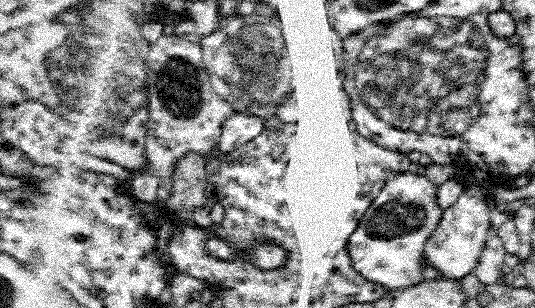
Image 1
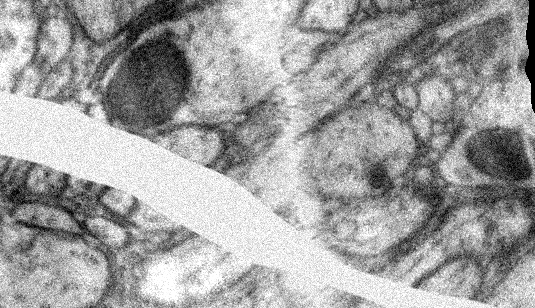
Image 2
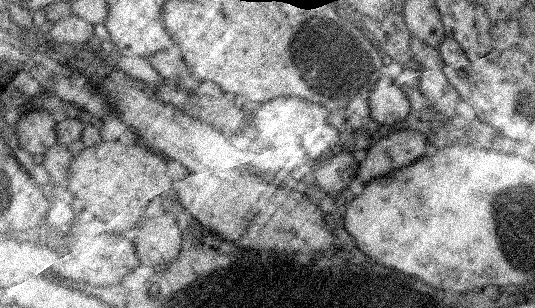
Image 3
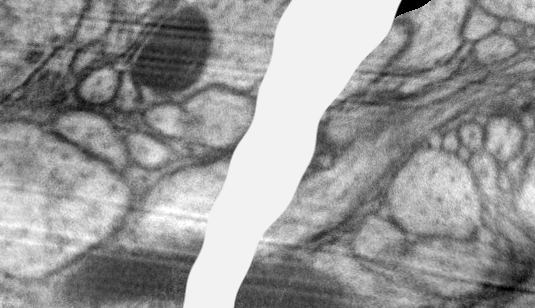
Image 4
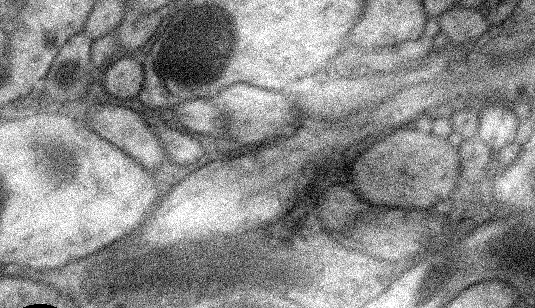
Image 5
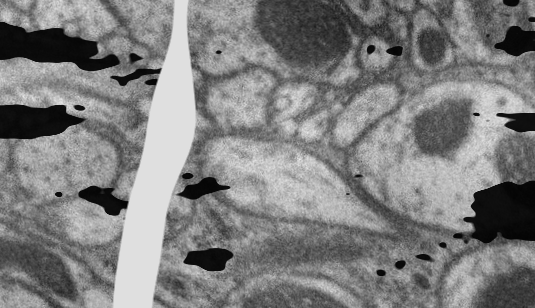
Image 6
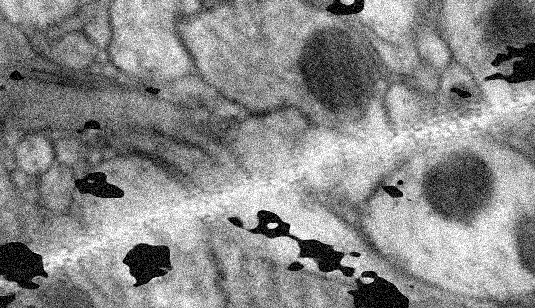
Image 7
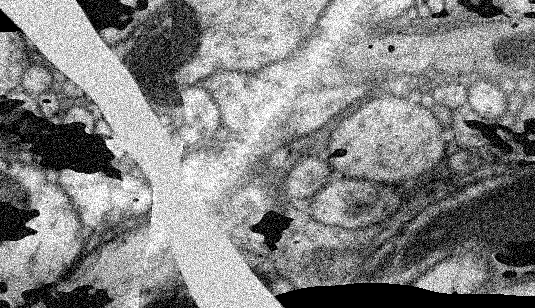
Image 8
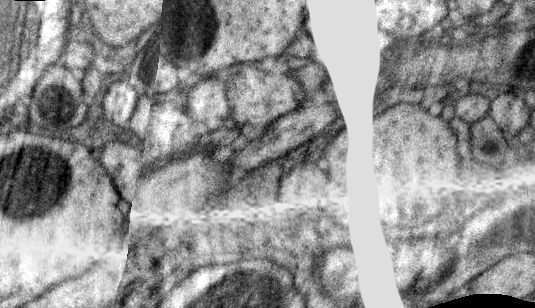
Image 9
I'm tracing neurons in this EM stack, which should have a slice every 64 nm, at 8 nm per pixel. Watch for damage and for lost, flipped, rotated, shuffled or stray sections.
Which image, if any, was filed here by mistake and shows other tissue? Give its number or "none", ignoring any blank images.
1

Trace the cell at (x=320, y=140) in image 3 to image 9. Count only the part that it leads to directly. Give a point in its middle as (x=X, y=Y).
(x=207, y=99)

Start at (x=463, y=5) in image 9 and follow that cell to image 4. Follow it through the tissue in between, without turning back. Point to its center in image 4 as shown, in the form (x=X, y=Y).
(x=493, y=49)

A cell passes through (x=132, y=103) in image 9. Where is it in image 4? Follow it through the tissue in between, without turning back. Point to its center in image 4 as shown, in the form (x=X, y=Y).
(x=98, y=87)

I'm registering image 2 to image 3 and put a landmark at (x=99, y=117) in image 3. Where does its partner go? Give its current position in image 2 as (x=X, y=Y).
(x=378, y=84)

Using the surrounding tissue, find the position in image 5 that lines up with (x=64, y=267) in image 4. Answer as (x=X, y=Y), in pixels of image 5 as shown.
(x=83, y=258)

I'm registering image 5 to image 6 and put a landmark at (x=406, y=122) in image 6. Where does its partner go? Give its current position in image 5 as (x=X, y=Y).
(x=90, y=152)

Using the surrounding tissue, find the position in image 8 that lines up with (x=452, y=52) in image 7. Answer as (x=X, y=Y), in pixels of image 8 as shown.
(x=19, y=77)

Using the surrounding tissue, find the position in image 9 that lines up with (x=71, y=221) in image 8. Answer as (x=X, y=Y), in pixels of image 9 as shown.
(x=108, y=194)

